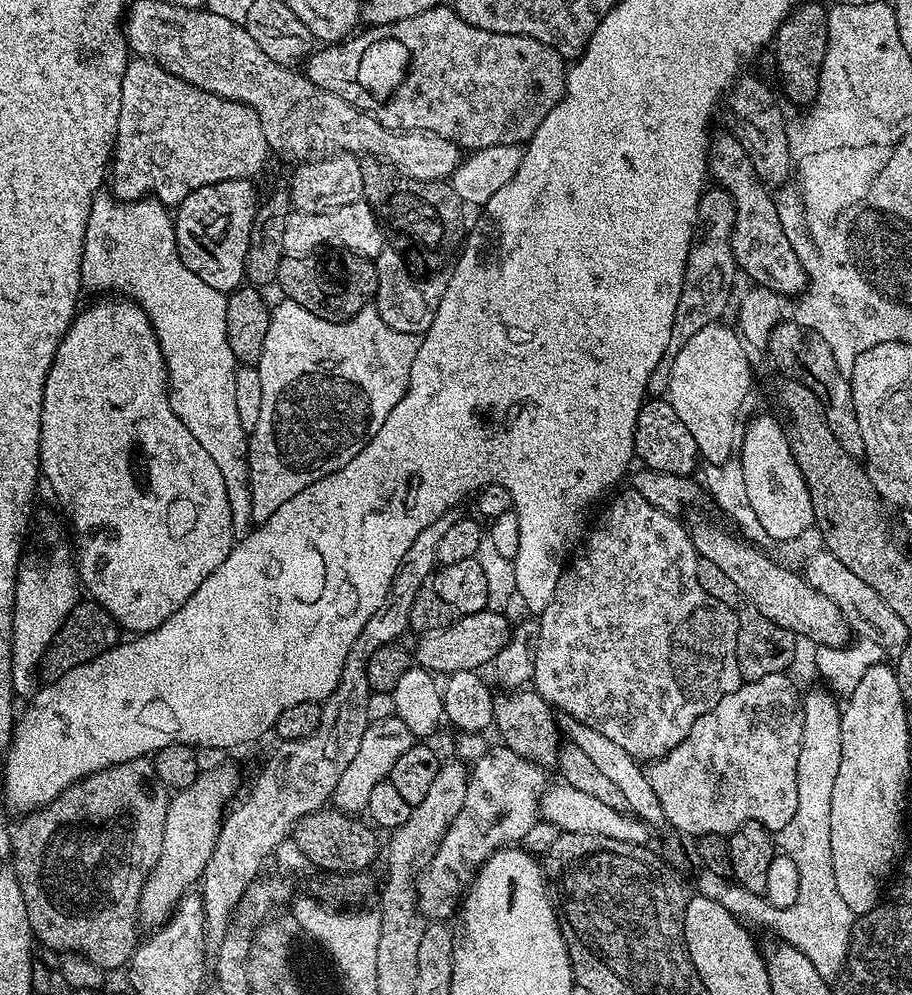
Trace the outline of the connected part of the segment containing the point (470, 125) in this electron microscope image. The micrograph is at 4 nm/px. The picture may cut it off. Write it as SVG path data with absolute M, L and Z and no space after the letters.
M451 7L431 8L422 14L414 14L414 18L402 18L393 24L377 24L364 31L368 32L362 33L361 36L353 35L331 46L321 47L321 52L320 49L313 51L306 61L306 75L310 82L314 82L314 86L329 88L334 94L338 94L338 98L346 98L346 102L350 102L362 112L369 112L375 120L382 122L382 126L386 126L392 132L429 132L435 136L453 140L462 150L475 150L503 144L523 145L532 139L538 126L542 126L542 118L546 118L546 114L550 114L550 110L554 110L554 106L558 106L558 102L564 97L565 57L529 36L498 34L490 30L482 30L478 26L470 26L462 22Z

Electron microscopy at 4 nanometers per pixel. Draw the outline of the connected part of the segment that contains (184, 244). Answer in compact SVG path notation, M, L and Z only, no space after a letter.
M251 179L227 180L214 182L210 186L198 186L198 190L186 194L181 204L175 205L174 208L176 249L182 262L191 272L198 274L198 278L202 278L206 286L214 286L214 290L225 294L236 291L246 280L246 254L250 250L250 234L258 211L256 188L252 183Z

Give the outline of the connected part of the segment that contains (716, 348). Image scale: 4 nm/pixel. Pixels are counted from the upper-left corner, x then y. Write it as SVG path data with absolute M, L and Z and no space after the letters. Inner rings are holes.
M724 322L707 324L702 326L702 330L698 330L698 334L694 334L694 338L690 338L686 346L682 346L682 350L678 350L678 354L672 359L672 373L666 399L674 406L674 414L682 418L686 430L690 430L690 435L696 443L699 459L704 464L725 464L733 459L734 449L738 444L736 415L739 414L740 407L743 406L744 399L752 388L752 375L754 375L754 369L748 364L746 355L743 354L743 342L735 327L727 328Z

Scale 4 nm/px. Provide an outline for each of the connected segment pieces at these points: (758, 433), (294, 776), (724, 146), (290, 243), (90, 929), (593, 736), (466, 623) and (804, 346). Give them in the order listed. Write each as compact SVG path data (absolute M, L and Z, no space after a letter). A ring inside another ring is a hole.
M756 416L748 424L748 429L743 429L742 439L738 444L738 459L742 466L742 474L744 475L744 481L746 482L746 495L750 498L750 506L754 506L754 515L758 517L758 522L762 522L762 530L765 537L769 541L771 540L796 540L803 534L807 528L813 527L814 521L812 518L812 503L810 502L810 494L808 493L808 487L806 482L802 478L802 470L798 470L798 462L794 462L794 454L790 450L790 442L788 441L788 434L783 423L780 424L772 416Z
M452 512L438 517L430 526L426 526L426 529L422 530L410 544L405 557L399 563L393 582L390 582L390 590L386 590L386 598L382 598L382 606L374 610L374 618L370 618L370 622L362 626L362 634L354 638L354 646L350 646L350 654L346 654L346 662L342 666L338 686L334 686L334 690L322 701L320 721L314 734L301 740L279 741L275 745L277 748L269 754L264 769L257 774L256 781L253 782L252 789L248 792L248 797L240 804L240 809L237 812L229 811L225 815L220 825L218 842L214 844L214 854L210 854L210 862L206 864L206 870L198 881L200 901L204 903L204 934L209 941L219 942L229 934L228 923L232 920L232 911L239 904L241 907L247 888L261 875L260 867L263 866L264 859L267 856L271 857L279 845L289 839L292 827L296 825L298 818L306 818L306 814L317 812L331 801L334 786L338 786L338 778L342 778L346 766L350 766L354 754L358 754L358 746L370 723L366 714L366 702L370 702L370 694L373 691L366 674L370 654L374 654L374 650L382 646L397 643L401 639L400 635L404 631L406 633L409 631L408 619L410 618L410 606L414 606L414 594L418 594L418 590L425 587L433 575L438 564L438 542L450 530L450 526L456 519L458 519L457 515Z
M731 131L720 132L717 136L715 133L711 137L708 145L708 171L711 179L727 190L732 205L736 207L732 253L737 269L743 275L745 272L752 279L753 285L774 290L782 298L799 297L808 286L808 275L798 262L798 254L794 254L794 246L790 246L790 238L786 238L786 230L782 230L782 218L769 185L756 177L746 150Z
M361 198L341 208L332 208L329 212L293 211L284 223L282 246L285 256L308 256L325 246L343 248L359 256L375 258L386 246L383 227L377 220L368 201Z
M141 758L130 760L121 764L111 764L106 770L90 774L85 780L76 780L62 794L58 794L56 800L50 801L46 806L39 810L29 812L19 817L20 821L10 828L12 837L11 862L16 869L16 877L20 880L22 898L26 902L26 914L32 927L32 935L37 941L40 940L48 948L53 948L59 954L77 953L84 958L92 961L103 970L109 968L123 969L128 961L132 959L132 954L136 950L138 935L138 917L140 915L140 895L144 880L152 873L152 867L160 860L162 850L162 830L166 822L166 810L170 799L169 789L160 783L156 777L156 771L151 759Z
M560 712L558 723L562 729L563 739L569 744L578 746L578 750L583 750L593 760L594 766L598 766L600 773L618 789L618 794L624 796L624 803L631 815L643 820L649 826L665 823L662 802L658 802L658 794L654 794L654 786L650 786L647 771L642 767L641 761L635 756L626 754L626 750L622 750L622 746L617 746L613 740L606 738L606 734L598 734L596 728L578 722L578 718L570 714Z
M482 611L453 619L442 630L421 635L414 648L414 660L419 667L433 674L451 674L458 671L475 672L479 664L491 665L496 655L506 646L510 623L504 612Z
M785 319L768 339L767 355L776 363L776 368L787 379L798 382L808 388L822 402L822 410L826 414L826 422L830 426L834 439L846 450L846 454L860 458L864 454L862 430L858 430L858 414L854 410L852 397L852 381L842 370L838 370L838 362L834 362L834 354L830 354L830 346L816 332L796 323L795 319Z

